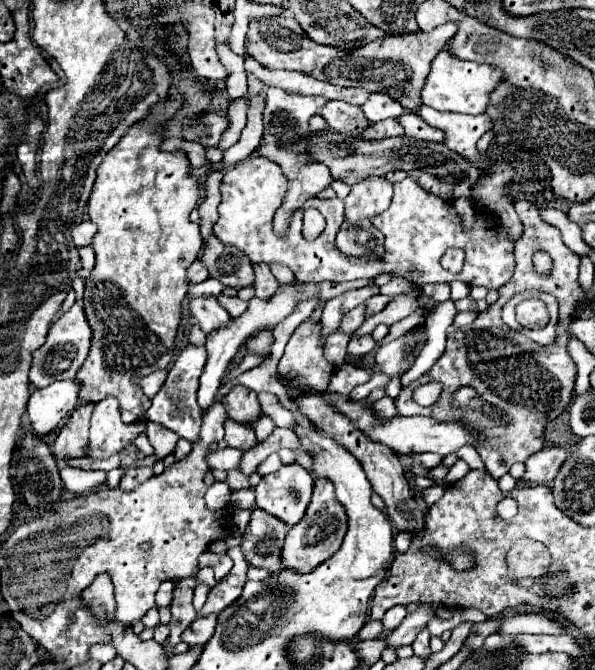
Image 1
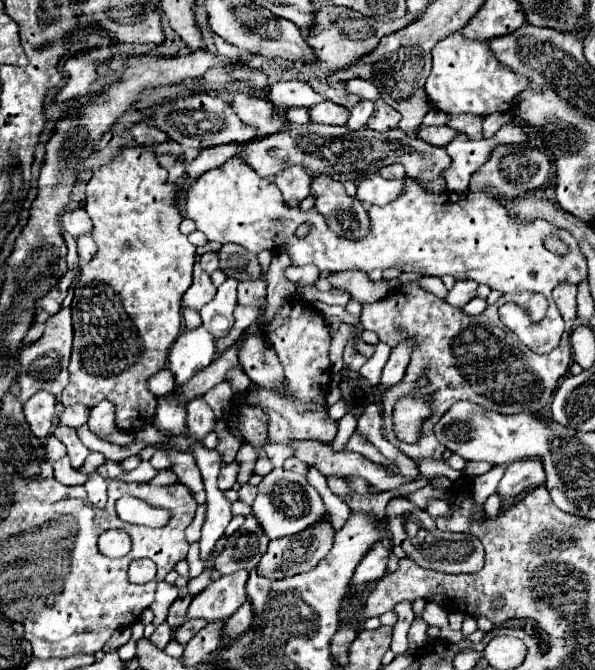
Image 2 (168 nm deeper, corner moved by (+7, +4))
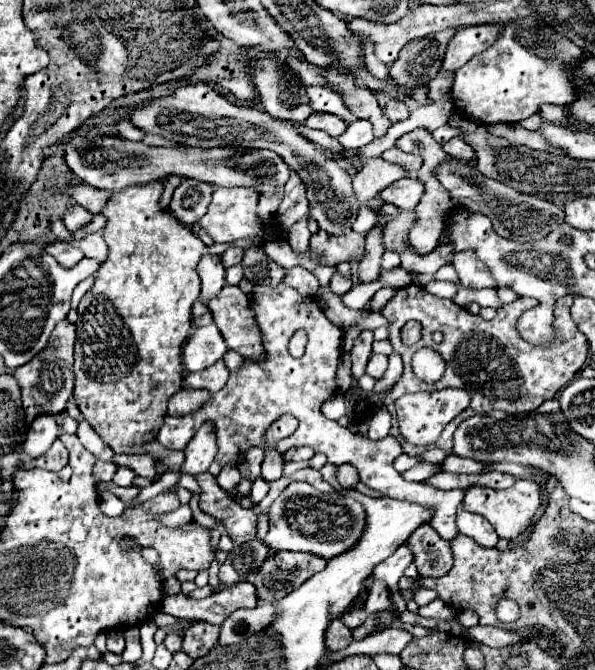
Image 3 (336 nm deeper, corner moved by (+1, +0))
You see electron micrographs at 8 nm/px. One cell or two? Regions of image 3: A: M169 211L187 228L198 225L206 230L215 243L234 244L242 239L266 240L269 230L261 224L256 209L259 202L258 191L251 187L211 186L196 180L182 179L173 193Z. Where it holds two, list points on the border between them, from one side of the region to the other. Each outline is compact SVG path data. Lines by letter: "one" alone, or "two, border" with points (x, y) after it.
A: two, border (214, 186), (207, 210), (197, 224)

